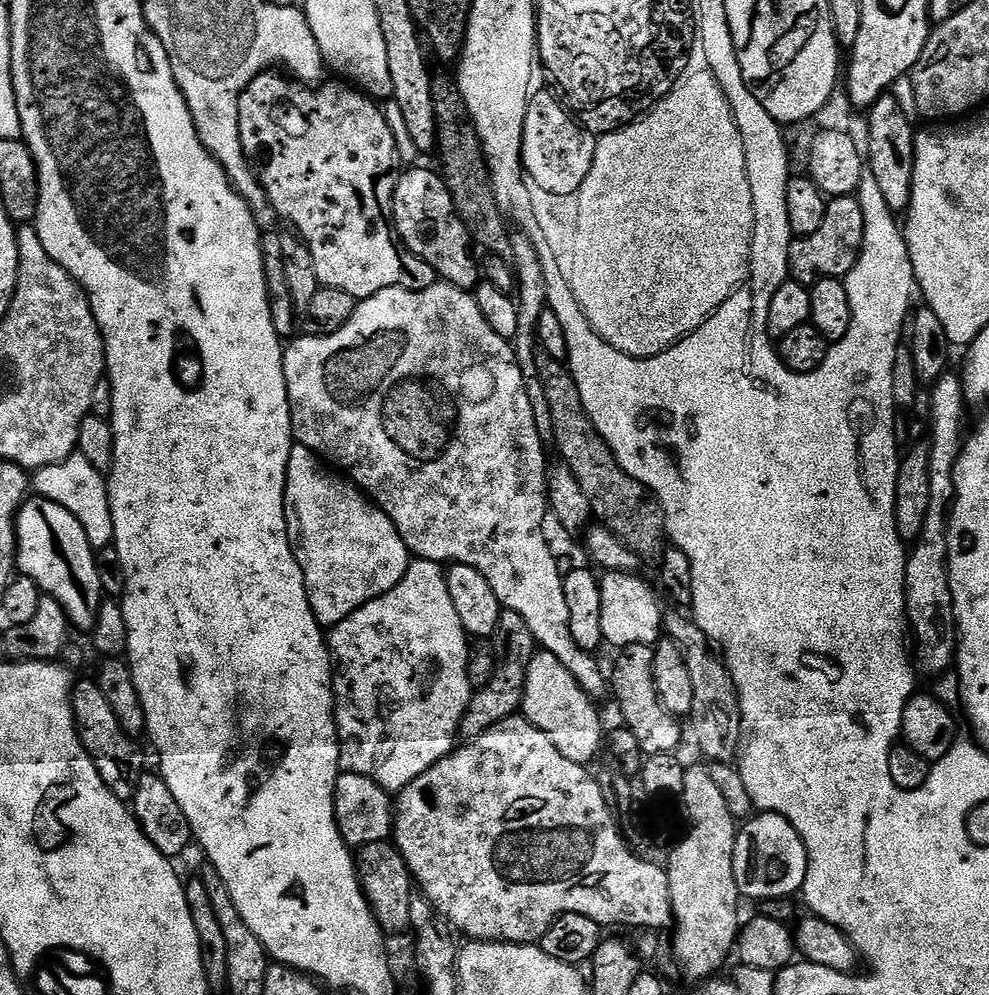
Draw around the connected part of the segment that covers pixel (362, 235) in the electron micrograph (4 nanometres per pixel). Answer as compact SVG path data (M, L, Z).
M276 70L261 72L242 90L238 98L240 146L248 154L263 148L269 152L264 176L262 172L267 203L280 204L281 214L297 228L293 229L312 255L321 285L346 290L357 301L368 300L387 288L426 290L432 284L428 281L430 265L400 241L390 219L398 159L395 136L387 125L383 107L344 82L309 86L279 74L284 75Z

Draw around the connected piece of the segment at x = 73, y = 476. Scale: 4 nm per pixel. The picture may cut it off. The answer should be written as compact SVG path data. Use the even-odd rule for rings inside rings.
M73 454L54 466L35 469L30 484L39 499L58 502L58 506L66 506L66 510L78 518L93 549L106 548L113 543L114 522L108 501L108 481L105 473L95 469L82 455Z

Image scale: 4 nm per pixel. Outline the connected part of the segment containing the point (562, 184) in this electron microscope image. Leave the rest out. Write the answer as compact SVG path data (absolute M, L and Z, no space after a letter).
M550 98L532 100L532 106L525 105L524 121L521 123L521 156L520 169L522 174L534 174L534 182L546 186L546 190L559 190L564 192L578 190L588 184L588 176L594 174L594 158L590 150L590 142L586 134L578 134L566 116L560 114L560 110L554 106Z

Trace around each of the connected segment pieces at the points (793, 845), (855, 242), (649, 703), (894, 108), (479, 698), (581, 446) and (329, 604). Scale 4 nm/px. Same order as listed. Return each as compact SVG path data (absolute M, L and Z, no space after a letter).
M760 812L737 831L734 878L741 897L748 899L749 896L755 902L795 897L803 889L807 869L806 846L798 830L794 830L786 818L773 812Z
M855 195L834 196L828 200L826 218L822 226L809 236L795 237L788 255L788 275L800 284L814 285L822 278L839 280L852 272L860 257L862 238L866 230L866 218Z
M631 644L619 649L616 665L610 668L610 688L616 691L616 704L624 715L623 723L638 738L638 746L645 757L675 753L680 744L681 721L662 706L654 686L654 648L651 644Z
M885 94L867 109L868 133L870 146L866 153L866 166L874 170L874 178L882 195L886 198L886 206L897 214L907 213L912 197L912 179L914 178L914 158L916 157L916 132L914 121L906 118L902 106L898 106L898 98Z
M507 610L501 611L494 651L497 659L496 673L492 675L486 687L473 691L470 702L466 706L466 714L458 729L459 735L465 741L477 740L483 732L490 731L495 724L502 722L507 716L517 715L524 703L528 667L537 655L538 645L536 639L530 634L530 626L526 626L526 622L522 622L518 614Z
M543 350L537 351L536 374L542 382L542 390L546 390L552 440L560 451L559 459L572 471L574 478L578 478L578 486L582 486L582 494L586 494L590 502L593 517L603 527L609 528L640 559L641 565L659 566L666 547L662 506L647 486L626 474L626 470L622 470L616 461L610 446L586 414L586 406L582 406L582 394L578 394L578 382L574 382L567 363L550 358L550 354Z
M293 443L286 470L284 513L288 523L288 536L292 539L292 553L298 566L302 566L310 610L321 628L331 630L366 602L394 590L394 586L398 586L398 582L402 582L403 575L406 574L410 553L388 515L371 503L343 475L327 470L332 471L325 467L316 453L306 446Z

